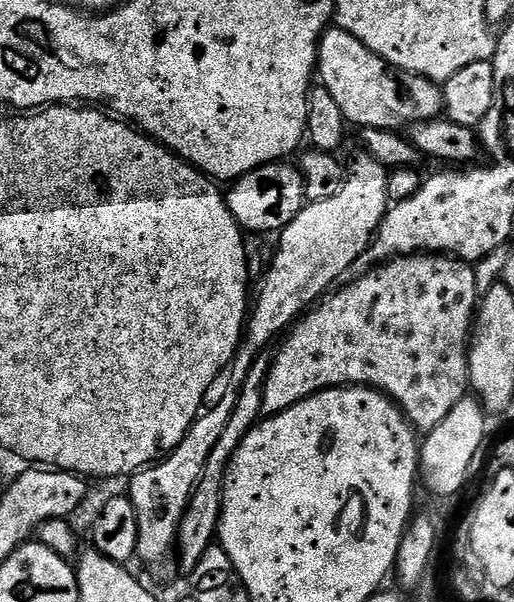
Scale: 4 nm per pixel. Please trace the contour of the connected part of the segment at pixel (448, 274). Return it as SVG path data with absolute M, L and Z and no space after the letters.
M427 253L401 255L399 259L389 259L387 263L381 263L379 267L374 267L364 275L353 278L351 280L353 283L349 287L342 288L337 295L329 294L323 302L313 306L287 332L286 338L288 340L284 343L284 351L278 352L272 367L270 363L267 368L264 384L264 415L277 415L279 411L290 409L298 401L316 395L320 391L328 391L331 387L359 385L361 387L374 387L378 391L383 391L403 411L405 418L416 428L417 432L433 431L442 421L446 421L446 413L450 413L450 409L454 409L454 405L458 405L458 401L465 399L470 391L468 353L470 350L470 336L474 331L474 316L478 310L476 270L477 268L473 264L446 255L429 255Z

